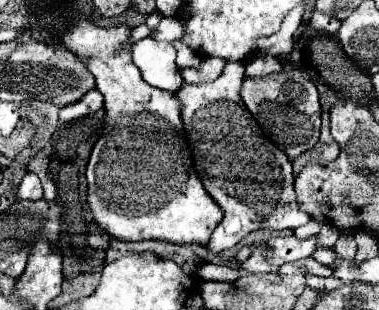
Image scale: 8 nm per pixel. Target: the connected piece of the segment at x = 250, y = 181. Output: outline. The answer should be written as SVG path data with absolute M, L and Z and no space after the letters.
M231 62L225 66L223 74L217 80L199 82L199 84L183 82L177 92L179 100L181 100L181 118L185 124L187 140L193 146L195 170L205 186L205 190L211 194L211 198L217 204L221 204L221 208L225 212L223 222L217 226L217 232L213 232L207 242L207 250L211 254L221 254L223 250L233 248L247 234L251 234L259 228L299 228L301 224L307 224L311 220L297 208L291 160L285 156L285 152L281 148L277 148L263 134L263 130L255 122L255 118L247 112L247 106L243 104L243 100L239 96L243 76L245 76L245 64Z

